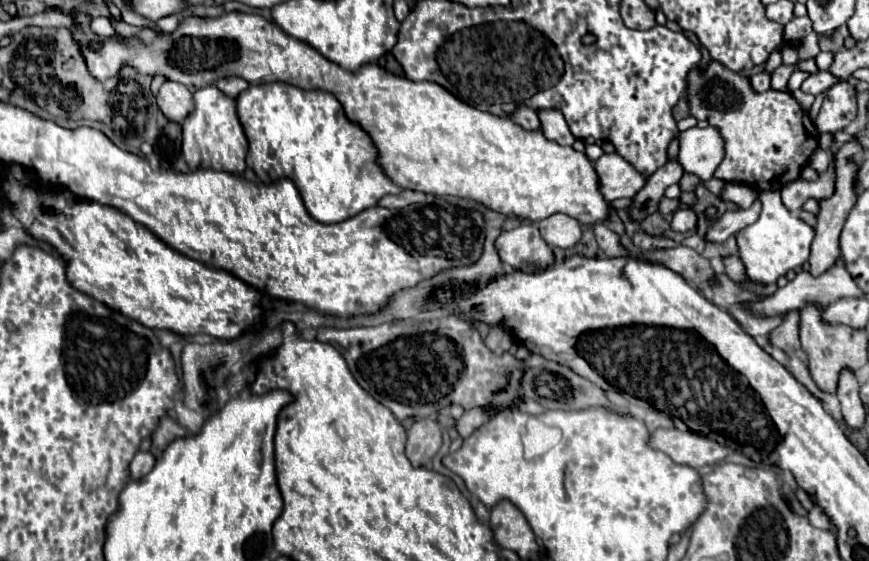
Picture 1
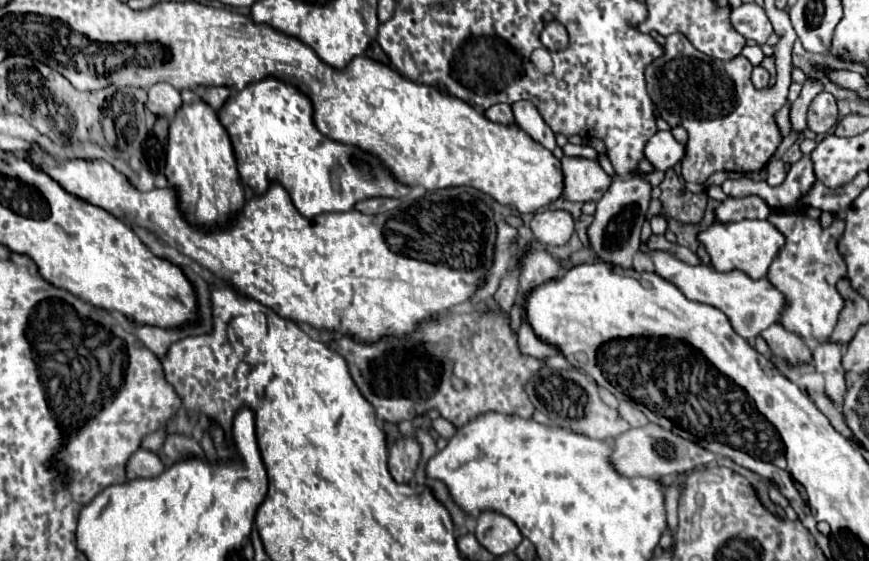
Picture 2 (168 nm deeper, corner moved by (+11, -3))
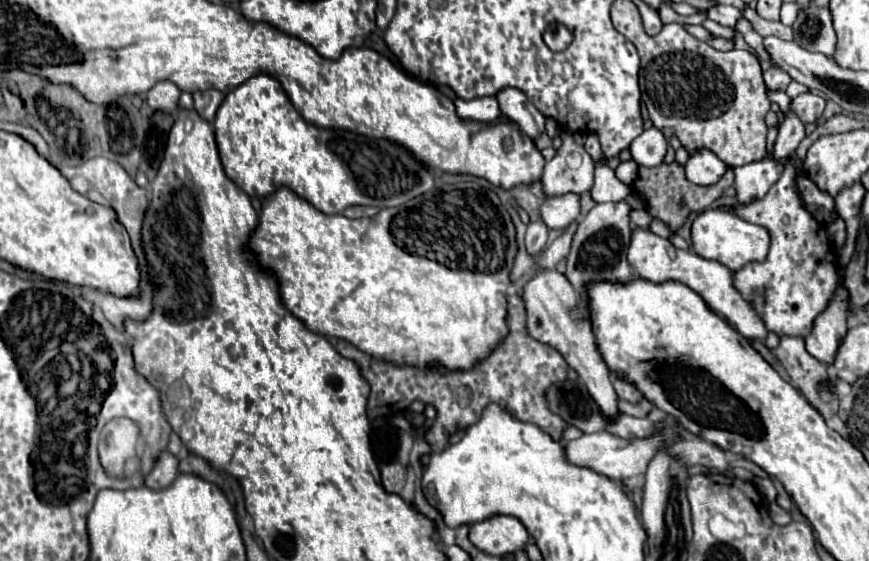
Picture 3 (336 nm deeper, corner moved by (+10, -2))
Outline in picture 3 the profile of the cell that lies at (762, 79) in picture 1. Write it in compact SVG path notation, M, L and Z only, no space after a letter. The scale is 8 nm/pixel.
M770 66L766 72L764 72L764 82L770 90L786 90L786 86L790 84L790 76L776 68L776 66Z

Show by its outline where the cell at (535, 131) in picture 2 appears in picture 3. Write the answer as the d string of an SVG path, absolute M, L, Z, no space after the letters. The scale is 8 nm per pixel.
M502 88L502 92L496 94L496 100L500 104L500 112L516 122L524 134L536 138L544 132L546 118L538 108L534 108L534 104L530 104L524 92L518 92L518 88Z

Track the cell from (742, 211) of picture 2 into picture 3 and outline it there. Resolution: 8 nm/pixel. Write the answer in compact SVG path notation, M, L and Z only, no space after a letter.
M762 158L754 164L734 168L734 174L736 174L734 186L736 186L738 202L748 204L748 202L760 200L770 190L770 186L778 180L782 170L784 170L784 164L770 158Z

